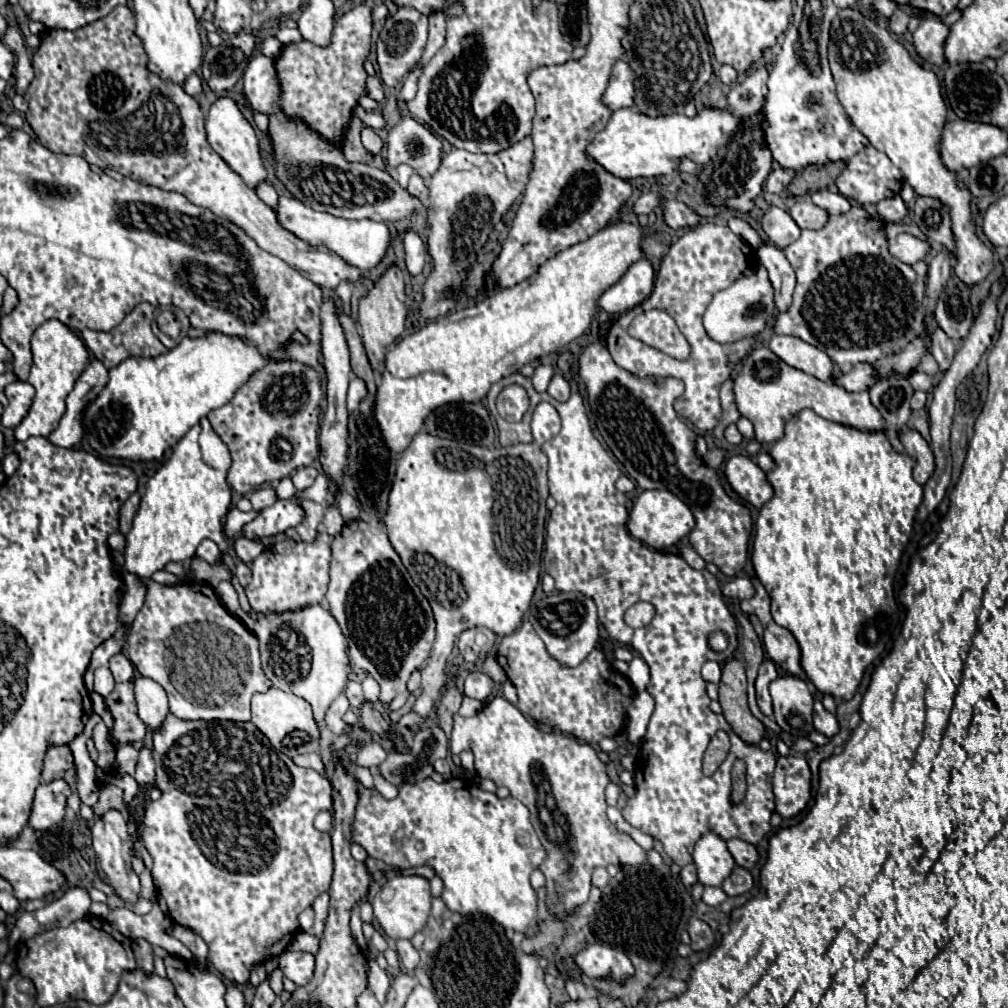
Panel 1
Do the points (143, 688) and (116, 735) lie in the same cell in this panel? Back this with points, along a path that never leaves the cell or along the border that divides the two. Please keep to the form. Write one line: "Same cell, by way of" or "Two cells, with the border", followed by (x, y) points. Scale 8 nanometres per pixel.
Two cells, with the border (133, 680), (134, 695), (137, 703), (138, 715), (140, 716), (140, 719), (142, 719), (142, 721), (146, 723), (149, 731)

